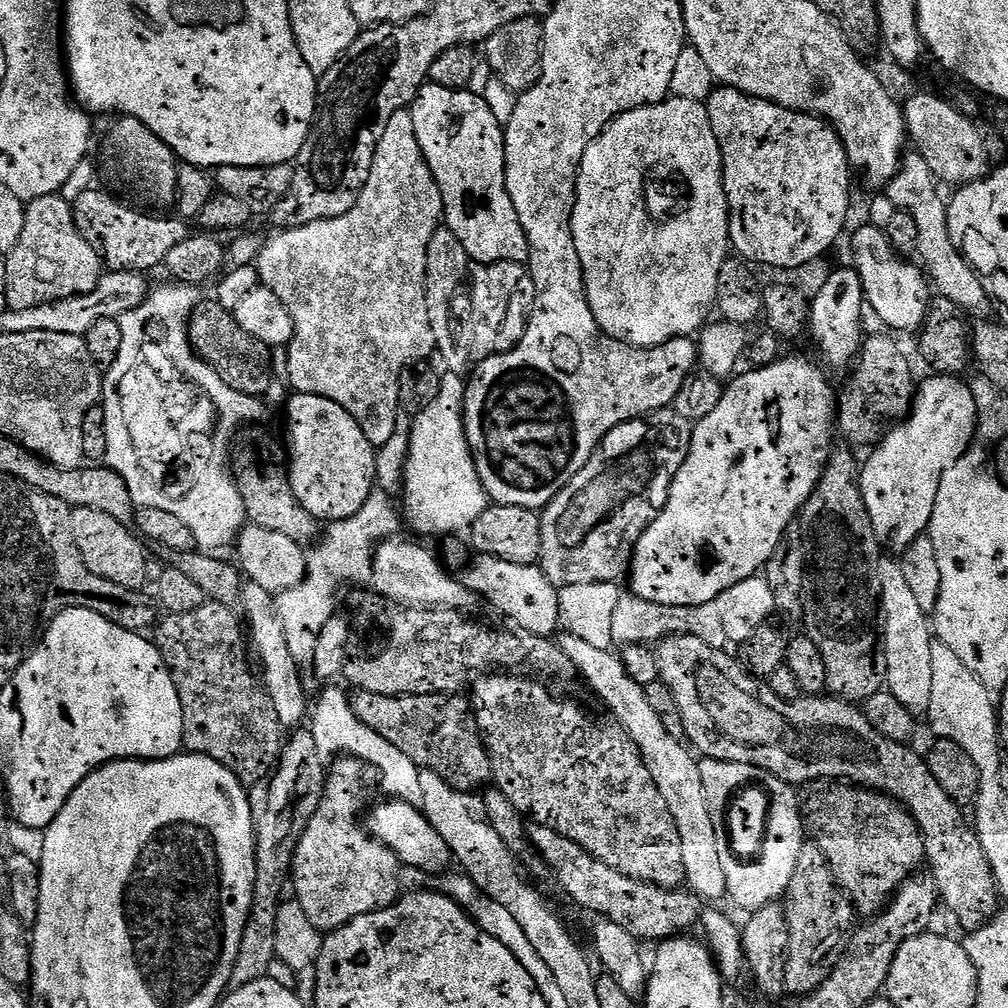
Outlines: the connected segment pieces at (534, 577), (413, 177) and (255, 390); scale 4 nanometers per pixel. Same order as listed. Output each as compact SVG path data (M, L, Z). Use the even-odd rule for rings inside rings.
M487 554L477 555L475 560L462 576L462 583L469 593L485 596L498 611L508 615L511 623L530 630L530 634L551 637L552 631L561 627L560 593L543 567L506 562Z
M411 111L396 112L390 122L386 122L386 130L382 133L382 142L376 147L374 166L370 170L370 178L358 198L358 202L346 214L329 220L310 222L306 226L297 228L285 228L277 231L276 237L265 239L264 248L255 262L255 269L260 274L260 283L265 288L274 290L282 302L286 302L286 308L290 310L294 318L294 330L296 335L292 343L287 345L288 352L288 380L292 383L293 393L314 394L322 398L330 398L338 402L360 423L366 438L378 450L390 442L396 425L401 423L402 405L400 402L400 375L402 370L410 364L418 364L429 359L428 355L437 351L436 335L432 329L430 314L428 313L428 275L426 274L426 258L430 250L430 240L442 226L444 220L444 199L442 190L430 170L430 166L424 157L422 146L418 142L418 134L414 134L414 118Z
M205 299L194 310L187 327L195 355L201 361L204 359L221 376L219 379L223 383L235 391L257 397L263 397L264 392L271 390L273 349L258 342L258 338L250 338L250 334L238 326L235 315L229 309L227 312L222 305Z

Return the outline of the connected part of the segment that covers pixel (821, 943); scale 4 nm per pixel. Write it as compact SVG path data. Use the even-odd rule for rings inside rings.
M814 842L805 843L801 850L794 878L791 879L782 903L788 913L788 929L790 930L790 946L786 962L786 988L789 993L807 994L818 990L821 984L828 981L828 975L836 968L848 949L854 943L858 932L858 913L851 900L848 899L840 883L836 880L836 871L832 869L832 861L828 855Z

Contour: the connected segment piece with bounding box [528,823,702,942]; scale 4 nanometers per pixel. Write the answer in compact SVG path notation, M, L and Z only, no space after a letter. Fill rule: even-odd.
M533 823L528 830L528 839L545 865L556 871L557 882L578 907L597 912L597 917L612 920L641 942L670 940L692 930L688 928L694 927L700 920L702 900L691 890L660 888L656 884L630 878L594 858L594 854L578 846L578 842L570 842L570 838L558 834L558 830L550 830L550 826Z

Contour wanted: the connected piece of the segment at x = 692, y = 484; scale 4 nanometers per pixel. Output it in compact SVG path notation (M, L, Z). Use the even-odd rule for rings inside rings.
M781 355L773 364L765 368L753 367L752 372L745 376L737 375L725 387L722 402L714 406L714 411L706 418L695 421L692 432L692 441L688 444L688 457L680 464L676 477L672 480L672 489L668 492L668 501L662 511L653 520L652 525L642 534L636 543L636 550L632 553L632 567L630 581L632 580L631 595L646 598L646 602L662 602L664 606L690 606L691 604L710 604L719 601L721 594L730 590L738 582L757 575L767 565L768 559L776 553L776 548L784 538L784 533L793 527L794 521L799 517L804 504L816 489L824 471L828 469L828 459L834 451L832 432L838 428L838 392L828 381L828 376L812 360L804 356Z

